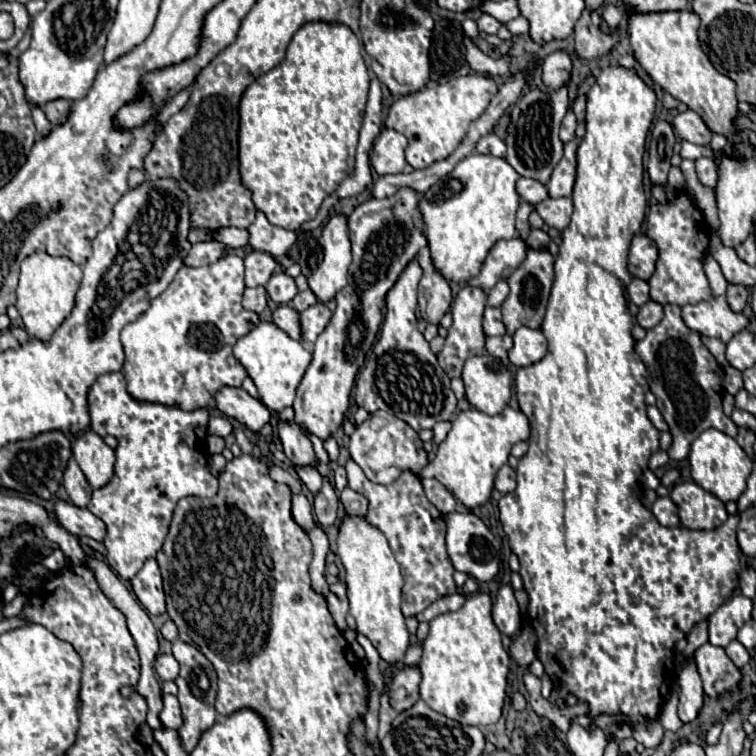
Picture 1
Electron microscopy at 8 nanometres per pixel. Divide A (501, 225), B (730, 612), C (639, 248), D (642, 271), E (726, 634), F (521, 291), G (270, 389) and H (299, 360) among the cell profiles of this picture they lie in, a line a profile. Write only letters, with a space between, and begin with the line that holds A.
A
B E
C D
F
G H

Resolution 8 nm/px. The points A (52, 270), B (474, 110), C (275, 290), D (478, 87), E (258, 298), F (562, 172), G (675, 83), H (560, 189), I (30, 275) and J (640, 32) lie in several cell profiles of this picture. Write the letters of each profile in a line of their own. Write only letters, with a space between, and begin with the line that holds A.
A I
B D
C
E
F H
G J

